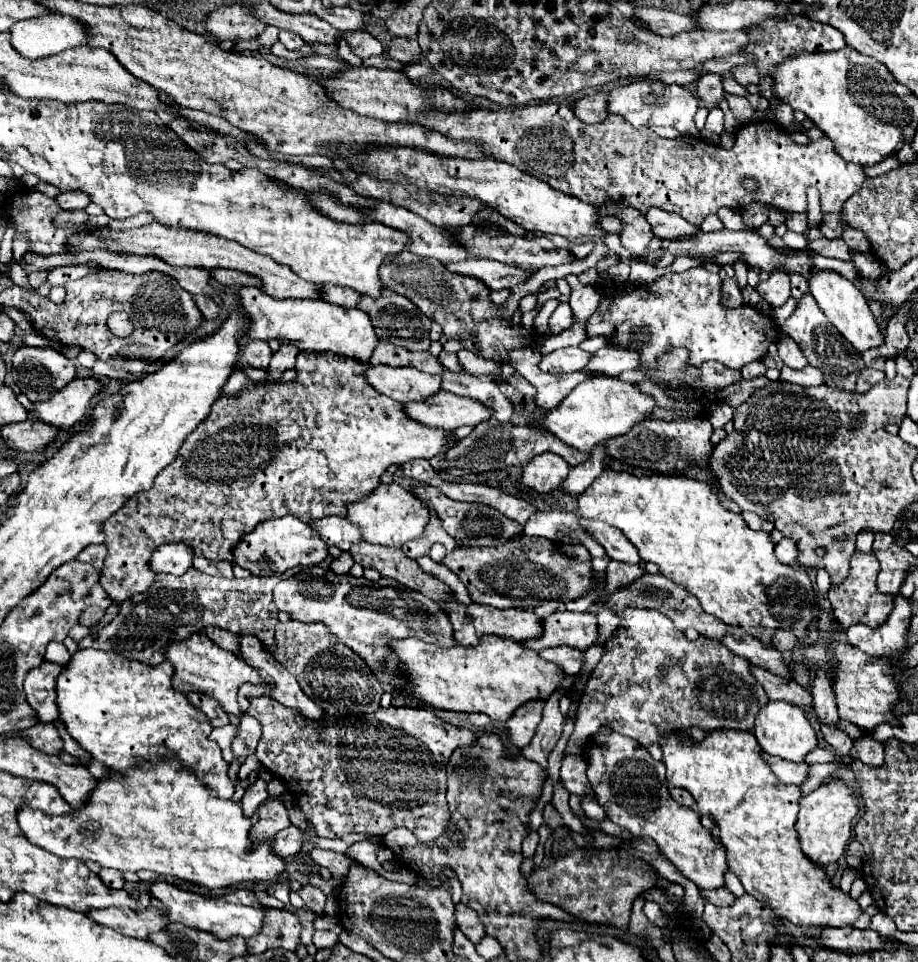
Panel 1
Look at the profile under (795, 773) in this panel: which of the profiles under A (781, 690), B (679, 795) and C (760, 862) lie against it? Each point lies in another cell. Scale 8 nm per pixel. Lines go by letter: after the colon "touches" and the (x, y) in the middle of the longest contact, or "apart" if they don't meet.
A: apart
B: apart
C: touches (776, 775)

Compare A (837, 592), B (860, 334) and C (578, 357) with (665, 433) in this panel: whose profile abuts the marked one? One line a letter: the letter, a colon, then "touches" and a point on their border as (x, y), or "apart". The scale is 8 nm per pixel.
A: apart
B: apart
C: apart

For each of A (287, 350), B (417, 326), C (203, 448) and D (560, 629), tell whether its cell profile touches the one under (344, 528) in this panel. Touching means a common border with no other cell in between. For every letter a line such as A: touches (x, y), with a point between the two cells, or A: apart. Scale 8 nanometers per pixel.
A: apart
B: apart
C: touches (327, 515)
D: apart

